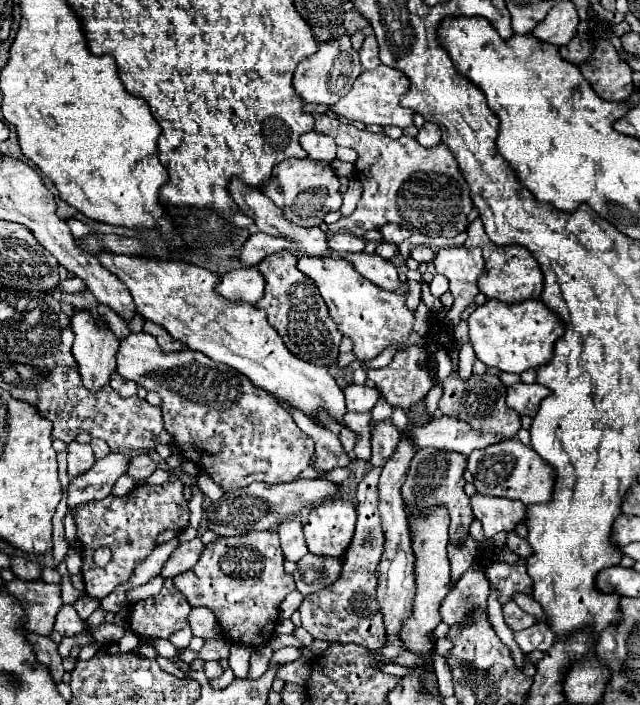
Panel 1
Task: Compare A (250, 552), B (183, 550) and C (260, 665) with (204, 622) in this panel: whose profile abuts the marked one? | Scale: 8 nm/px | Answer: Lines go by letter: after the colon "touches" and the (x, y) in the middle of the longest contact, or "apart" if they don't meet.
A: touches (214, 617)
B: apart
C: apart

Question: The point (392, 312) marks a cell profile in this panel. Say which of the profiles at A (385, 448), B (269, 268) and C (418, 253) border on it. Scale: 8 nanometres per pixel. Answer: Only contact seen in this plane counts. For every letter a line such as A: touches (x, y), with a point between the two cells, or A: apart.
A: apart
B: touches (319, 294)
C: apart

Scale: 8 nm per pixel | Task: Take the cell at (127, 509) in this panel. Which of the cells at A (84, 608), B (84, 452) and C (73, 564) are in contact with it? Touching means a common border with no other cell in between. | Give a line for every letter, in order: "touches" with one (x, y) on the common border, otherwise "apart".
A: touches (93, 596)
B: apart
C: touches (81, 563)

